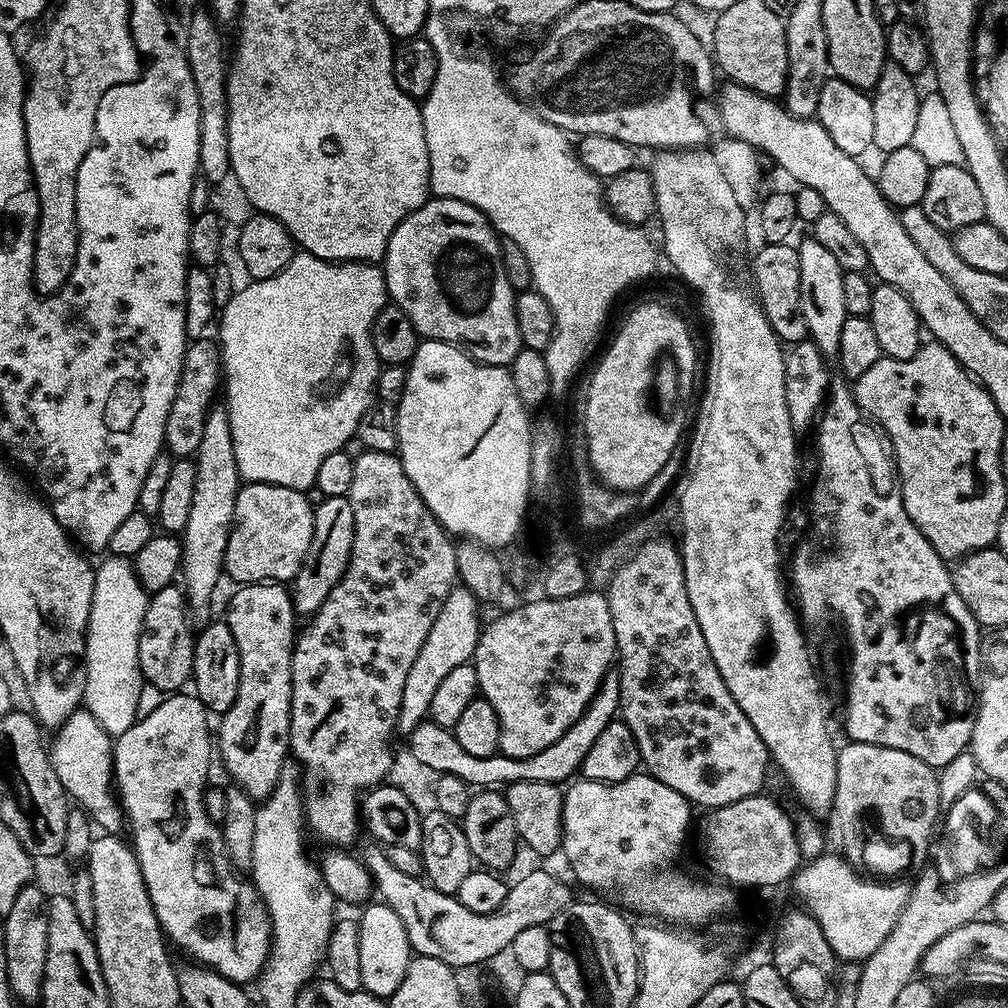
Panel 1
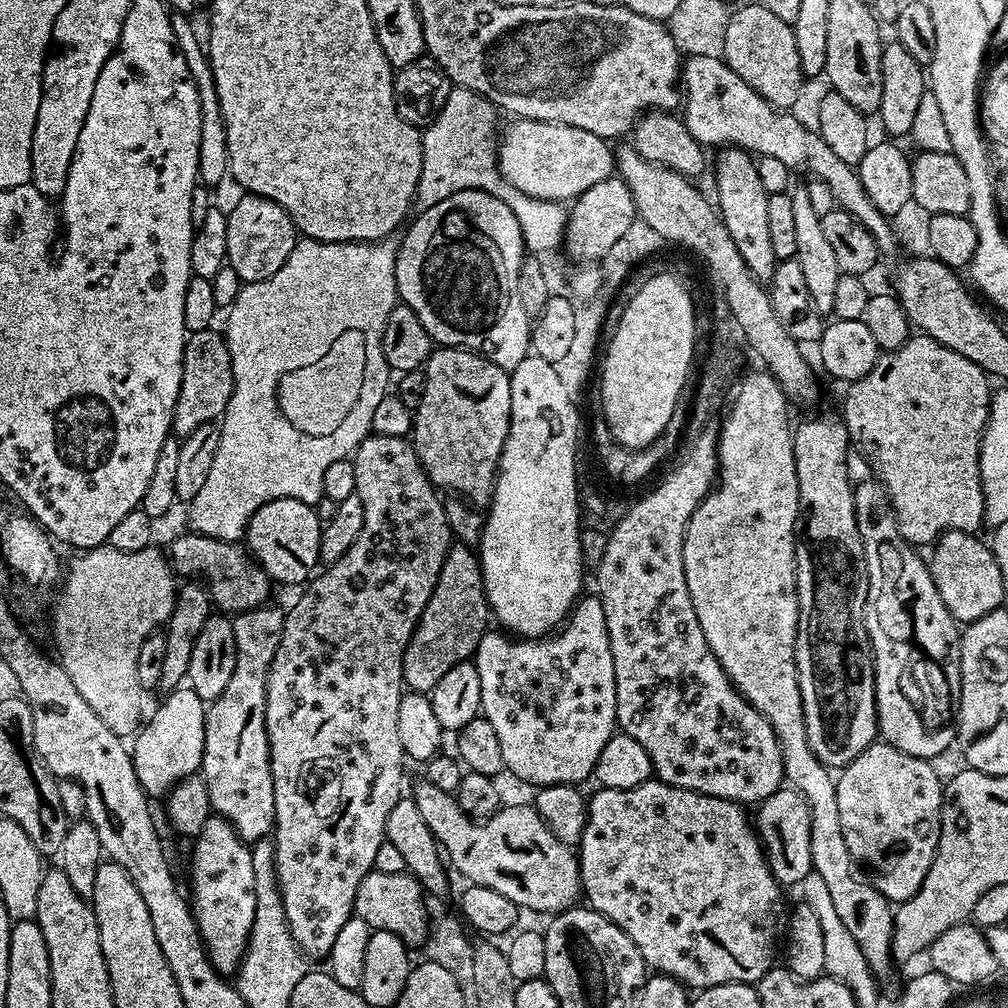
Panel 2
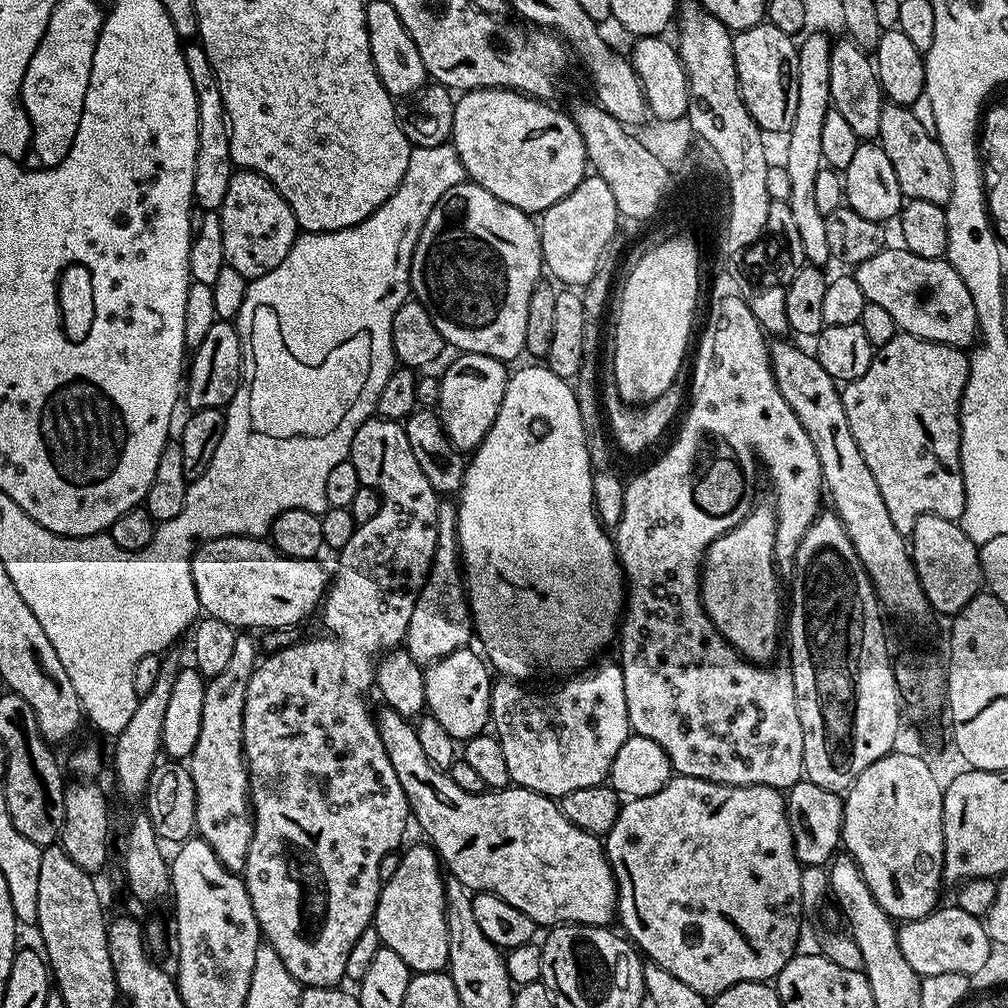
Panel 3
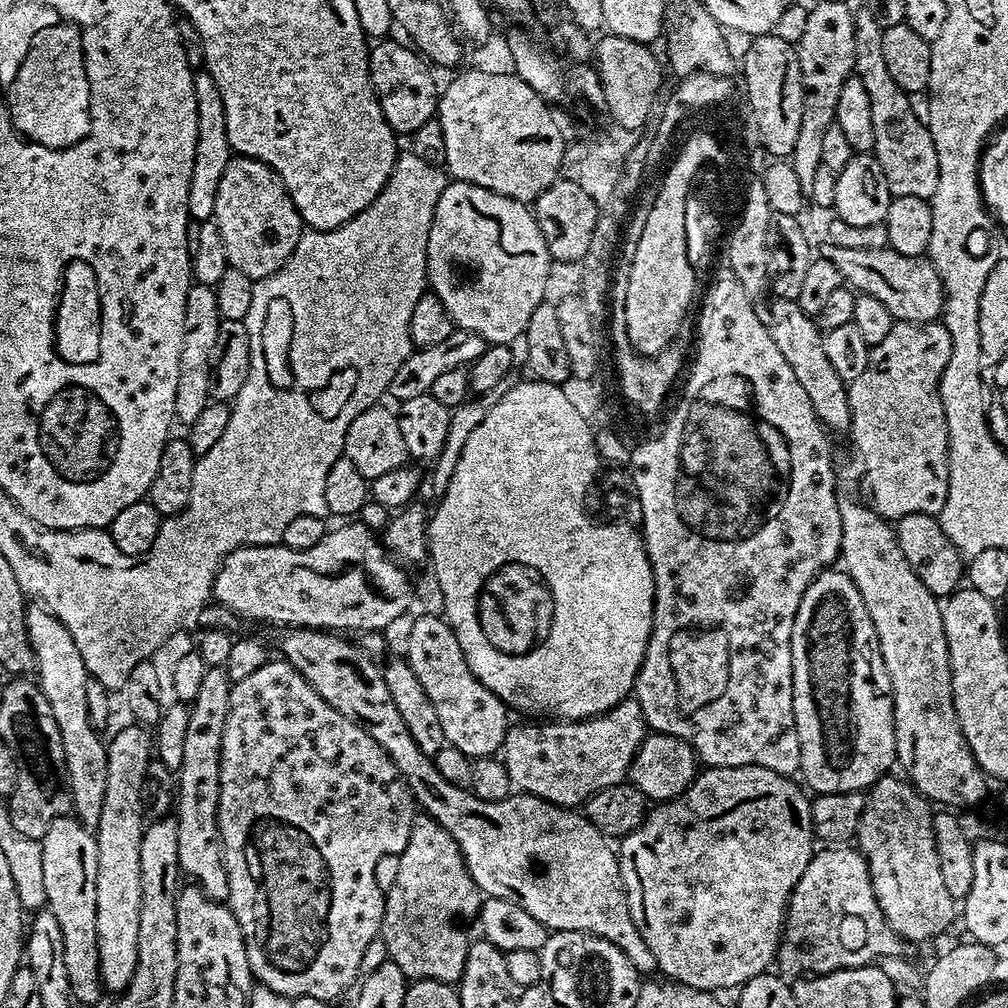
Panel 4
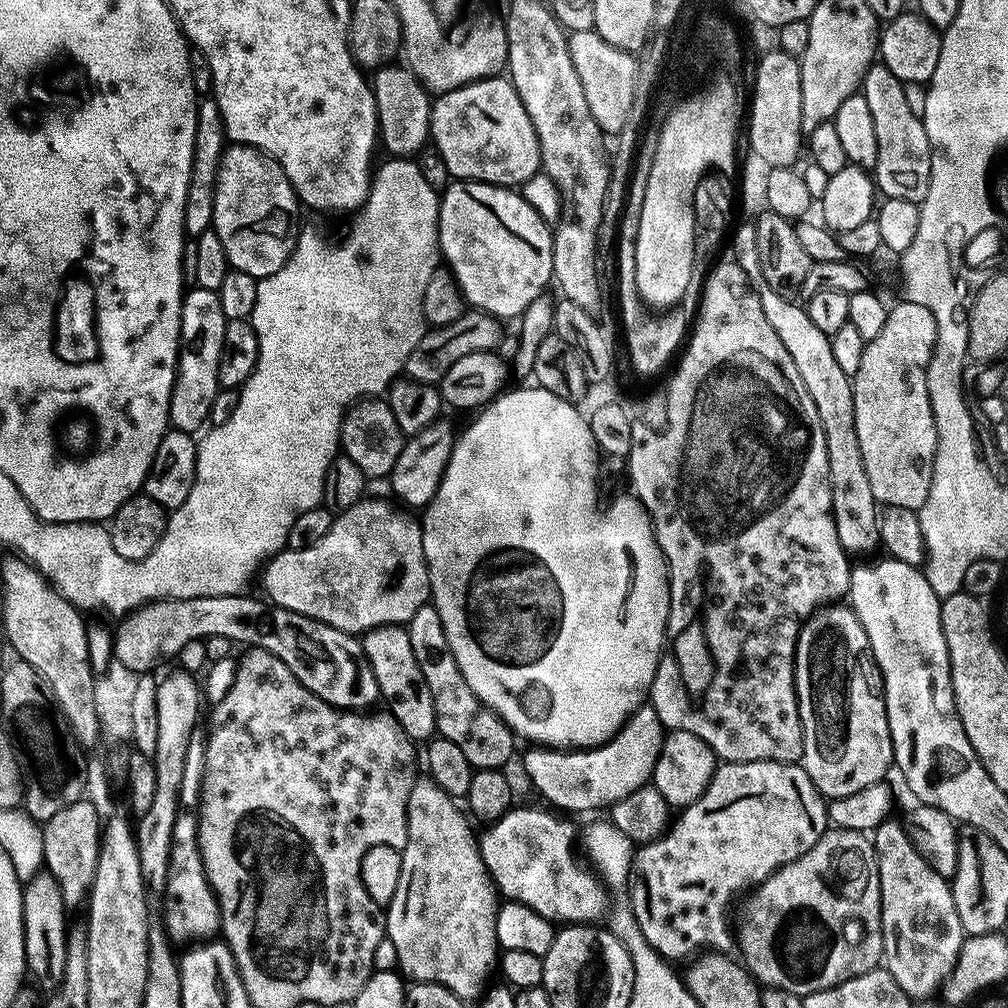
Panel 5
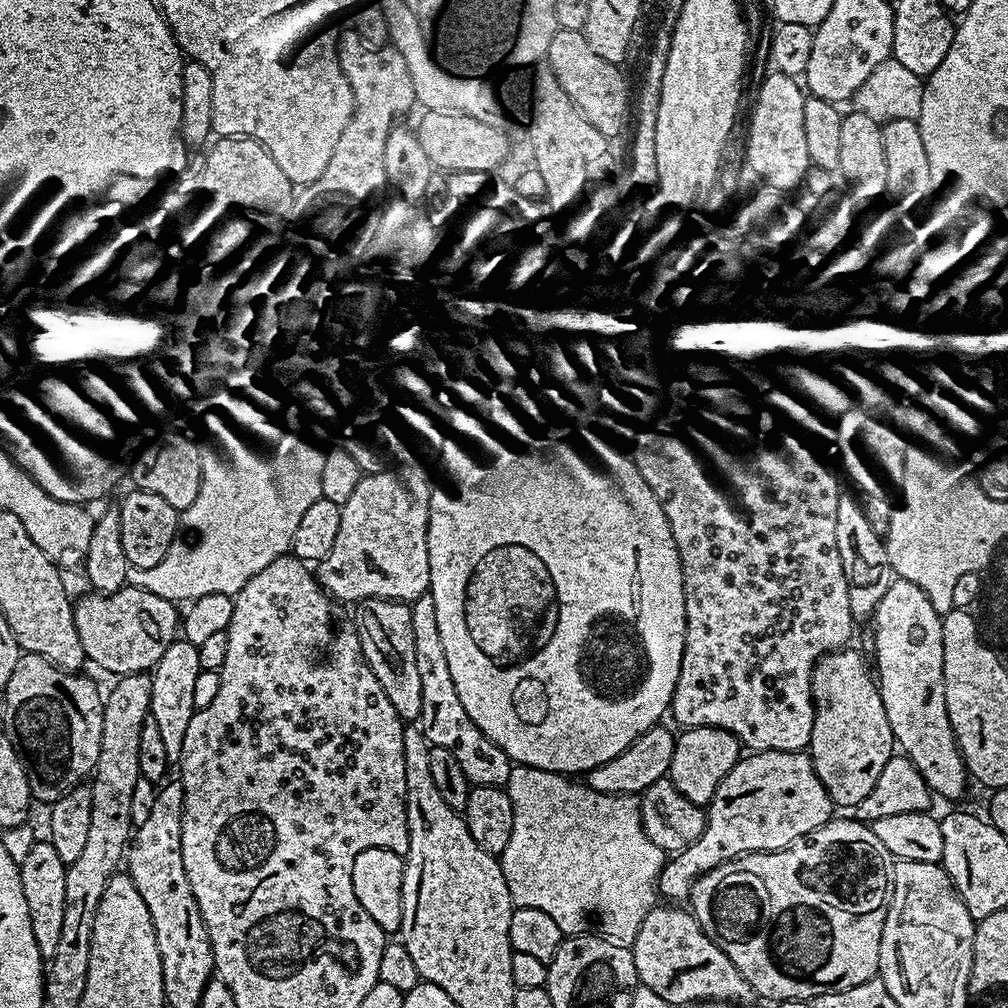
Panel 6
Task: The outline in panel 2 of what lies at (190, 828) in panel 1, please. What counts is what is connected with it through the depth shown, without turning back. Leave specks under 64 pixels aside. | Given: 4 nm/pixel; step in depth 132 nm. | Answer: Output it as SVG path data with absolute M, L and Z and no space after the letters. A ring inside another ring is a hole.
M183 687L170 693L157 706L152 721L148 725L145 723L135 733L130 744L138 782L152 798L163 797L179 780L193 775L202 762L206 701L198 698L198 694L194 694L191 687Z

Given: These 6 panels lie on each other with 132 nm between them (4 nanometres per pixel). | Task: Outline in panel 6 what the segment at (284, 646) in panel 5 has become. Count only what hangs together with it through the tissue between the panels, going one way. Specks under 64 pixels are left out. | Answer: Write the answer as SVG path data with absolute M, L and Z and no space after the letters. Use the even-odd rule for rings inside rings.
M125 586L108 595L90 595L92 596L77 599L72 613L84 655L95 667L110 670L116 677L129 676L131 672L147 673L156 667L158 658L166 654L166 646L170 646L178 638L178 612L176 616L177 605L173 601L158 594L150 594L145 588L131 586Z

